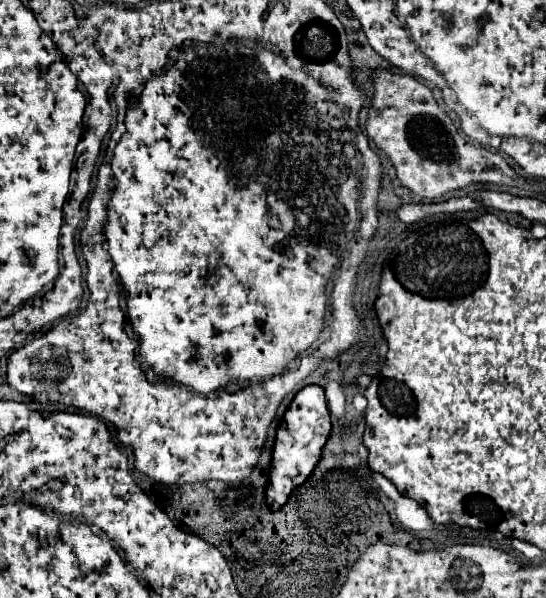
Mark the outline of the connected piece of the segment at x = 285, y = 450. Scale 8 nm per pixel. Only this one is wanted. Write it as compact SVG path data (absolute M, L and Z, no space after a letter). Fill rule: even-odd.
M310 386L302 392L296 394L296 398L292 400L292 404L288 406L284 420L276 432L276 444L274 444L274 452L272 452L272 470L270 470L270 484L266 488L266 502L268 508L272 512L280 510L290 492L294 488L298 488L302 484L302 480L306 480L322 454L322 448L326 444L326 438L330 438L330 412L326 406L326 396L324 396L324 388L320 386Z

